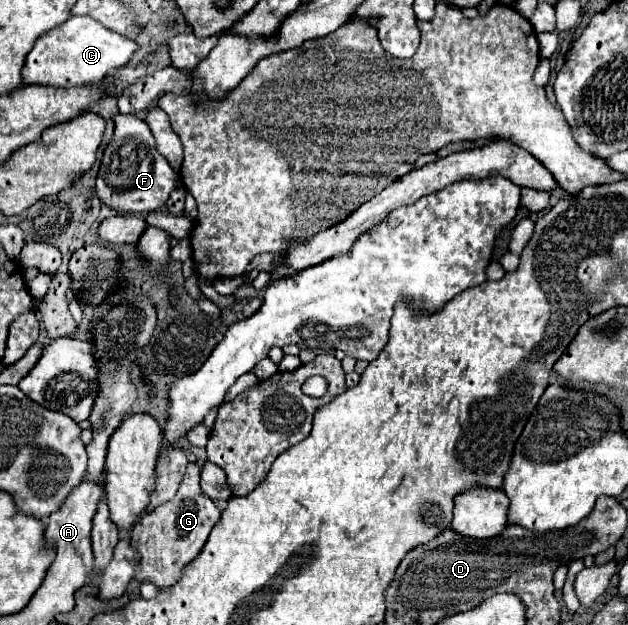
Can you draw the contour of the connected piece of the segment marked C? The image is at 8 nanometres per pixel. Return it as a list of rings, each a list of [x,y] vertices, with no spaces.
[[[72,16],[62,26],[52,28],[36,40],[34,48],[26,56],[22,80],[24,84],[50,84],[64,88],[98,82],[114,70],[122,68],[136,50],[138,44],[134,40],[128,40],[122,34],[104,28],[96,20],[90,20],[90,16]]]

